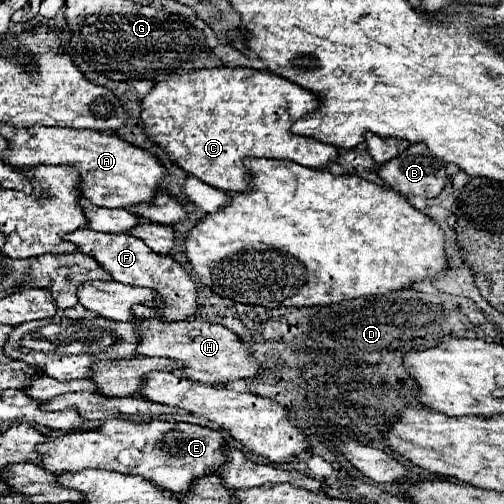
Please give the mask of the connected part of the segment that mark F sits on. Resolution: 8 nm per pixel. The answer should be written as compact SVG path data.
M79 228L75 232L69 232L63 236L63 240L73 242L77 248L81 248L83 254L89 254L97 260L97 264L111 274L115 282L131 284L131 286L145 286L157 292L161 304L149 304L159 310L159 316L163 320L183 320L185 316L193 316L197 312L197 290L195 282L187 276L187 272L171 258L153 252L145 246L143 240L127 236L127 234L103 234L89 228Z

